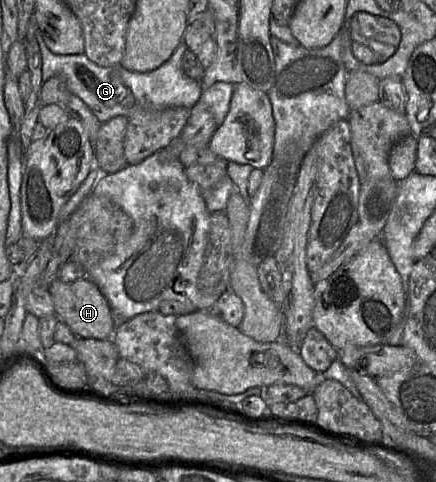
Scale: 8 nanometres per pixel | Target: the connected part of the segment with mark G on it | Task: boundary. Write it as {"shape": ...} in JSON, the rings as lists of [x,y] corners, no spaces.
{"shape":[[[37,35],[42,56],[42,83],[53,76],[63,77],[72,95],[80,98],[101,123],[122,115],[129,118],[135,110],[143,107],[185,107],[191,109],[201,99],[200,82],[189,78],[182,69],[182,58],[188,50],[181,43],[171,58],[155,70],[134,72],[121,64],[103,67],[91,61],[85,54],[56,55],[45,45],[41,35]]]}

